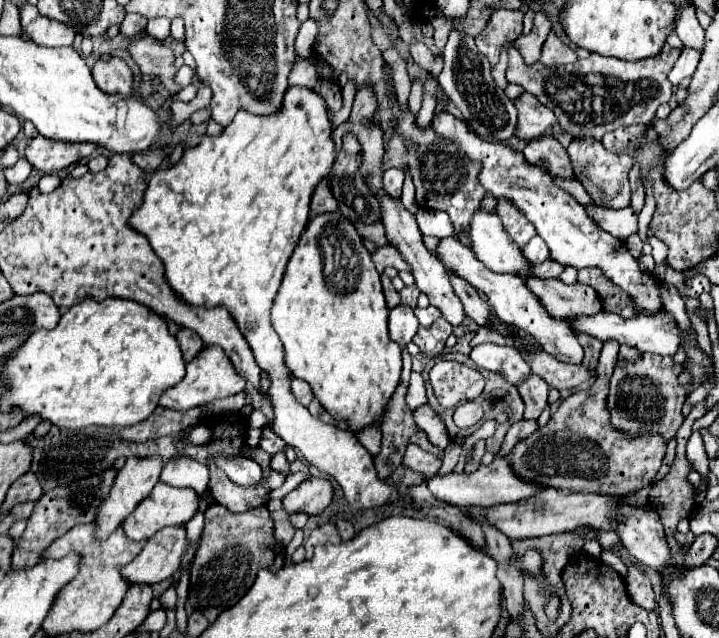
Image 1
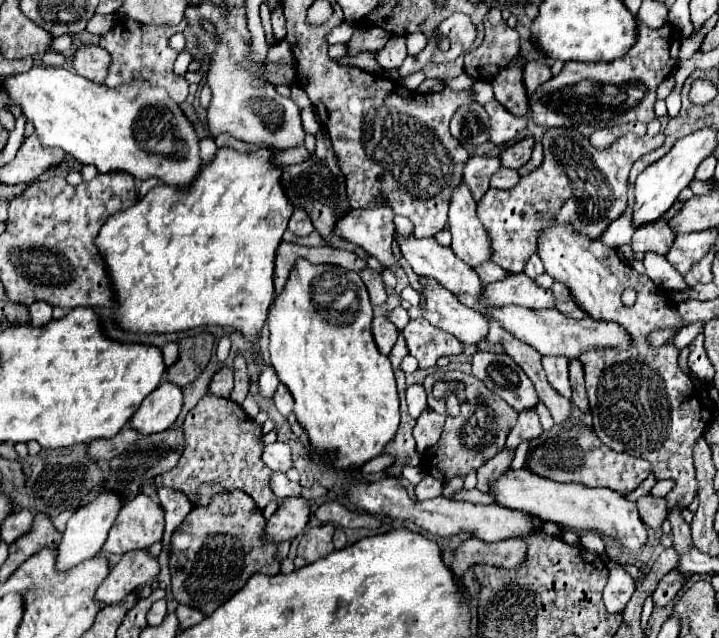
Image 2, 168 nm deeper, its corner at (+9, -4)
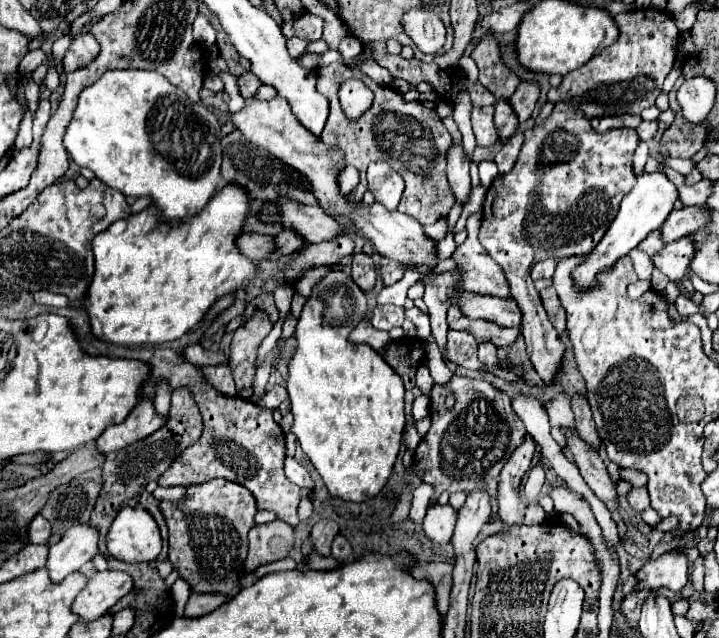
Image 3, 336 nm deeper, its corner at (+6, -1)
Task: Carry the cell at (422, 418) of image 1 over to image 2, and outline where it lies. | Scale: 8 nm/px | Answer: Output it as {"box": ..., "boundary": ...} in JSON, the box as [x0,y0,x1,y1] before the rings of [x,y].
{"box":[413,408,445,454],"boundary":[[[429,408],[417,418],[417,424],[413,428],[413,436],[417,440],[417,450],[421,454],[425,450],[429,450],[429,446],[433,446],[439,440],[443,424],[445,424],[445,416],[437,414],[437,412],[429,410]]]}

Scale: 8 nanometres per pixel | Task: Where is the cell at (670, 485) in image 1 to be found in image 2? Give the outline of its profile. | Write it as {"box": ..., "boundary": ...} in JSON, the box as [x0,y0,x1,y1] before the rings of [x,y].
{"box":[637,494,667,530],"boundary":[[[653,494],[641,496],[637,500],[637,508],[639,508],[639,516],[641,520],[653,528],[653,530],[661,530],[663,520],[667,518],[667,502],[663,498],[657,498]]]}

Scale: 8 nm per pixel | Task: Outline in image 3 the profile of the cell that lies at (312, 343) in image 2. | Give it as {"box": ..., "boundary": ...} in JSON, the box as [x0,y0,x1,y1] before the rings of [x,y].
{"box":[288,271,404,503],"boundary":[[[344,271],[328,273],[322,283],[314,287],[310,301],[300,315],[296,327],[298,347],[288,367],[288,395],[294,413],[290,431],[298,437],[302,451],[320,473],[330,497],[354,503],[374,499],[384,489],[396,463],[404,431],[404,383],[400,375],[396,375],[396,371],[392,371],[372,347],[348,341],[348,333],[366,313],[366,297],[352,277]]]}

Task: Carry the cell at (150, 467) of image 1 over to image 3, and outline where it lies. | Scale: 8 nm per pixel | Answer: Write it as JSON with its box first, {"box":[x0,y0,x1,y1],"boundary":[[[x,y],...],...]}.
{"box":[46,525,98,583],"boundary":[[[74,525],[50,547],[46,569],[52,583],[60,583],[98,553],[98,533],[90,525]]]}

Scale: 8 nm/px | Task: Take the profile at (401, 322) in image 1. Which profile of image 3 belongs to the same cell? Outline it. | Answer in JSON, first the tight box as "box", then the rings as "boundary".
{"box":[348,319,392,351],"boundary":[[[362,319],[362,321],[352,329],[352,333],[348,335],[348,339],[350,339],[352,343],[370,345],[370,347],[374,347],[376,351],[382,349],[386,343],[392,341],[386,331],[378,331],[378,329],[374,329],[374,327],[370,327],[370,321],[368,321],[368,319]]]}

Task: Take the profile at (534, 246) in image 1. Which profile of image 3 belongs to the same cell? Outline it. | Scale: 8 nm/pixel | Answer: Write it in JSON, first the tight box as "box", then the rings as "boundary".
{"box":[532,259,558,281],"boundary":[[[544,259],[544,261],[536,263],[536,265],[534,265],[534,269],[532,269],[532,279],[534,279],[534,281],[538,281],[538,279],[542,279],[542,277],[550,279],[550,277],[554,275],[556,263],[558,263],[556,259]]]}

